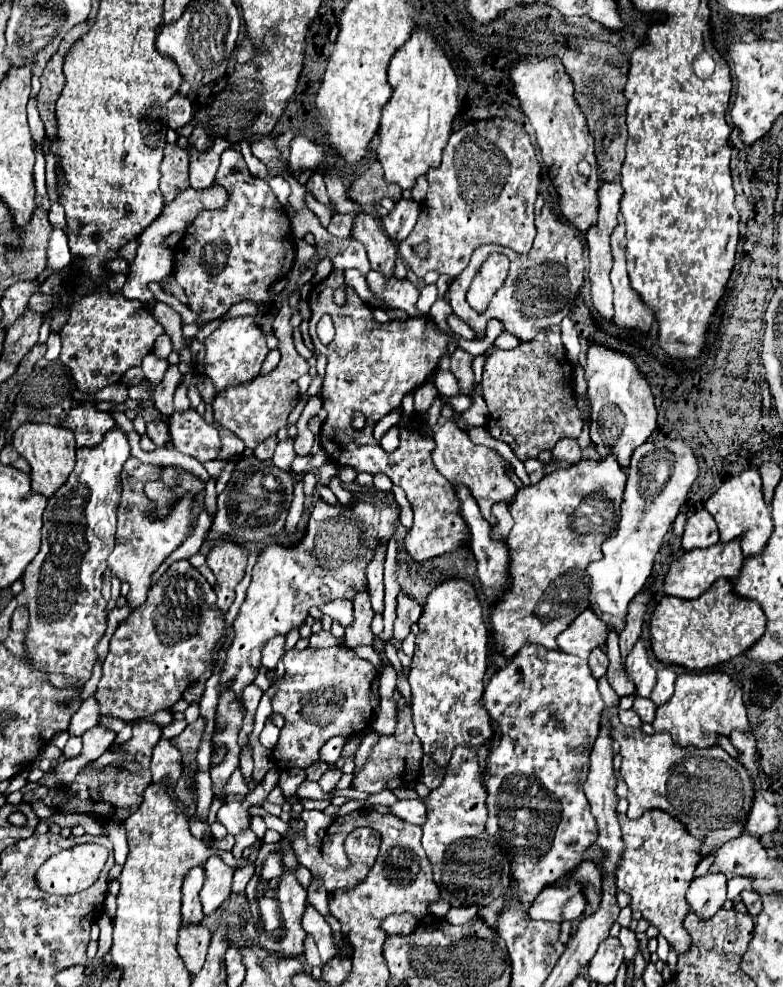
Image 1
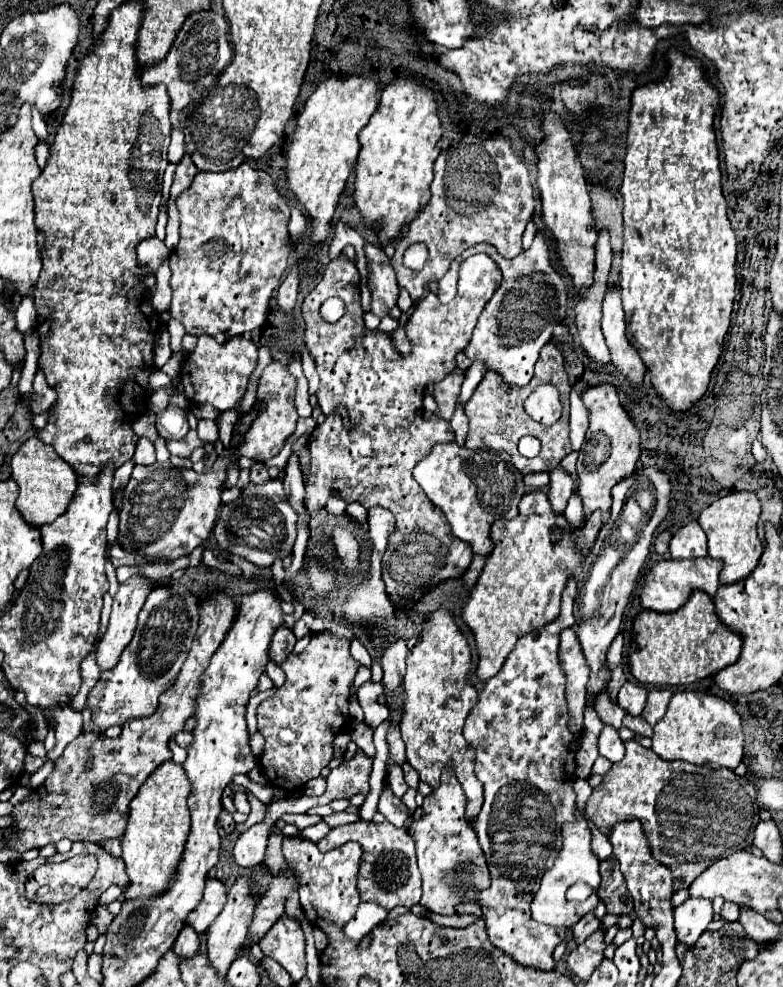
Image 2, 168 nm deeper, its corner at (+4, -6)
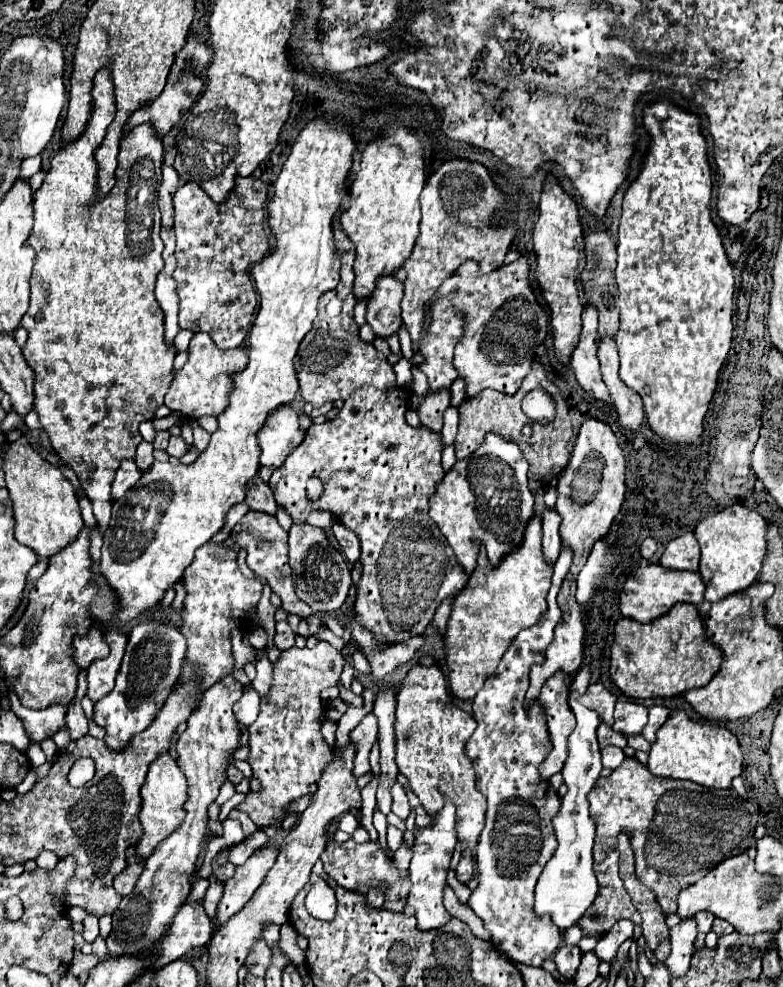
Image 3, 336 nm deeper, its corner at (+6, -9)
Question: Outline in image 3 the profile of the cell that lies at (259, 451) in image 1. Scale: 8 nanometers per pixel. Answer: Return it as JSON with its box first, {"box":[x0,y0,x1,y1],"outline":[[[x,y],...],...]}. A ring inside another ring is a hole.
{"box":[245,475,277,513],"outline":[[[255,475],[249,481],[247,491],[249,493],[245,495],[245,503],[251,509],[255,509],[255,511],[267,511],[267,513],[275,513],[277,511],[277,503],[275,503],[273,491],[271,491],[271,487],[259,475]]]}

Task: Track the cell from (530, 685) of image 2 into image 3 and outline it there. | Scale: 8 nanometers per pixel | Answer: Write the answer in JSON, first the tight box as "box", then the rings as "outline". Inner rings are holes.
{"box":[465,545,573,967],"outline":[[[563,545],[559,559],[555,563],[555,573],[553,573],[553,583],[547,595],[549,611],[545,613],[545,619],[541,623],[521,631],[511,647],[505,651],[497,671],[485,681],[483,689],[475,695],[473,699],[473,717],[477,721],[477,729],[469,737],[465,751],[467,757],[473,763],[473,769],[477,771],[477,789],[485,795],[487,799],[487,821],[485,829],[481,831],[479,843],[477,843],[477,879],[479,885],[469,897],[469,907],[483,919],[485,929],[491,933],[493,943],[507,953],[515,963],[523,963],[529,967],[541,967],[547,957],[551,957],[561,945],[563,945],[563,933],[551,919],[537,919],[533,911],[533,889],[535,883],[545,867],[545,863],[551,859],[553,851],[557,849],[557,837],[553,835],[551,819],[553,815],[559,813],[561,809],[561,797],[553,789],[553,785],[539,775],[541,763],[547,759],[549,751],[553,749],[549,729],[547,729],[547,715],[545,709],[541,707],[539,699],[529,703],[525,707],[525,693],[529,687],[529,671],[533,665],[543,665],[545,663],[545,649],[553,641],[553,631],[557,623],[561,621],[563,613],[557,605],[557,593],[561,589],[561,583],[573,563],[573,551],[571,547]]]}

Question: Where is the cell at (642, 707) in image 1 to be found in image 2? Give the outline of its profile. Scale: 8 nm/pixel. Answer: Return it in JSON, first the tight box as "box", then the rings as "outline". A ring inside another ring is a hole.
{"box":[623,716,653,738],"outline":[[[625,716],[625,720],[623,720],[623,726],[625,728],[629,728],[629,730],[633,730],[635,734],[639,734],[639,736],[647,736],[647,738],[651,738],[653,736],[653,728],[641,718],[641,716]]]}

